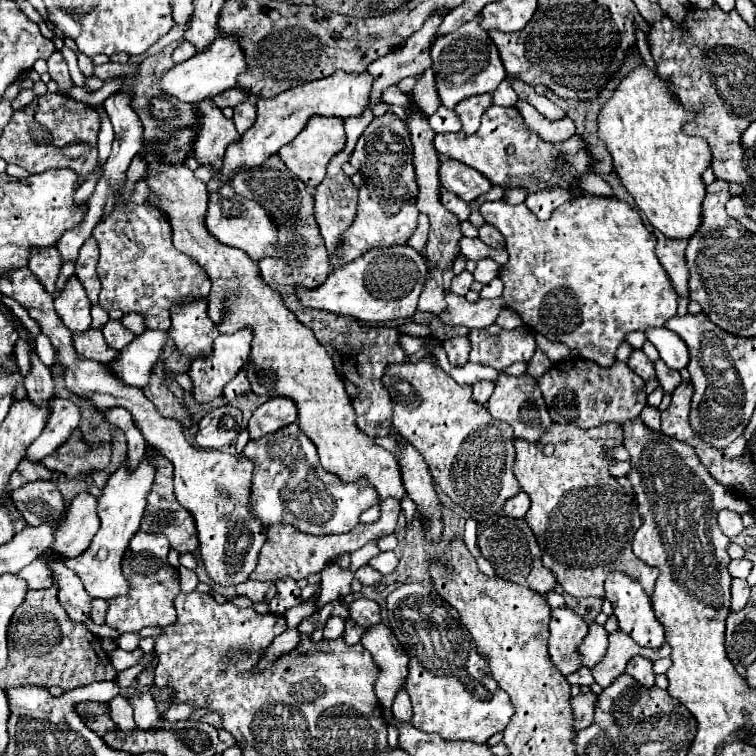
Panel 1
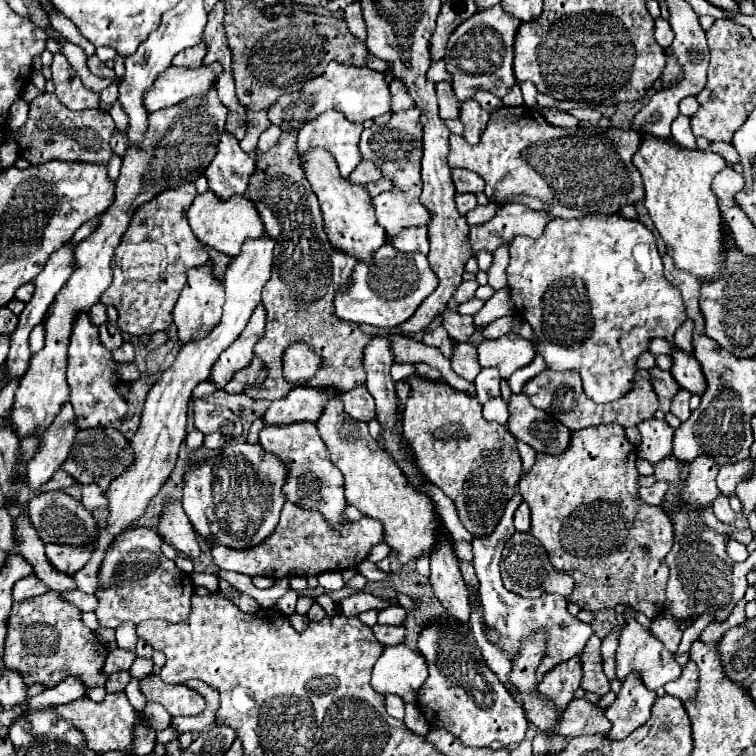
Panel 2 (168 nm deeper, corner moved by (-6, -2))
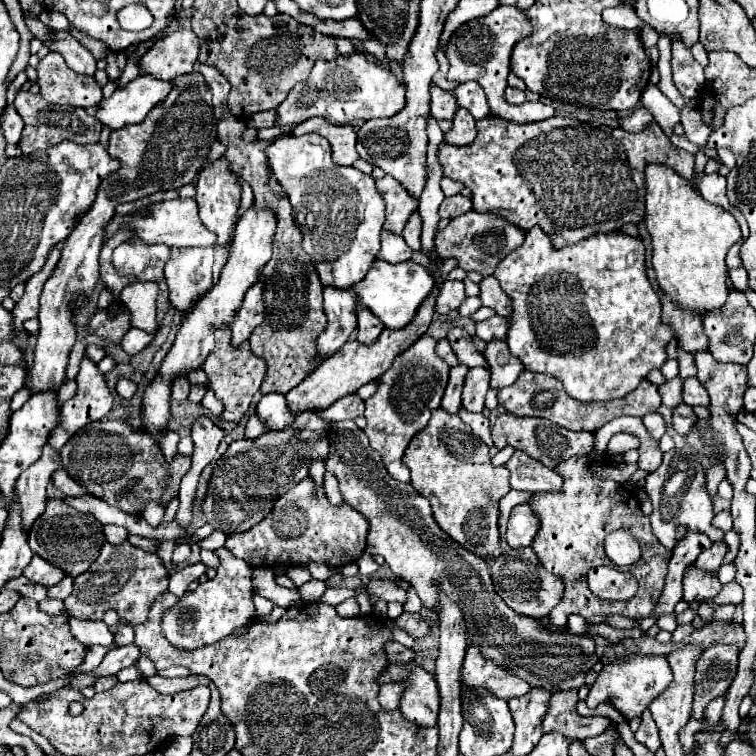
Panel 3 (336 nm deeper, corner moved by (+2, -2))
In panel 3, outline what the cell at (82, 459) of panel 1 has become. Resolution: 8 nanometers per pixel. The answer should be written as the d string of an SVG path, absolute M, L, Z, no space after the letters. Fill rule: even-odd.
M123 420L115 422L91 422L83 426L61 450L61 462L65 472L81 484L89 494L105 500L111 506L121 508L127 514L141 516L145 502L157 500L167 506L179 494L179 482L191 468L191 456L175 454L171 462L165 462L161 448L157 448L155 440L143 430L133 428ZM169 476L171 482L167 488L161 488L163 478Z

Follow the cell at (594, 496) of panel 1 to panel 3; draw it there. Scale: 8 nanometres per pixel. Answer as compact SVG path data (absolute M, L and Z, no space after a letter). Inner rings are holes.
M593 452L589 458L569 458L561 462L557 466L557 472L565 480L561 492L535 492L529 502L541 518L541 530L531 548L545 570L561 576L565 584L563 600L549 614L549 622L561 630L565 628L571 614L579 614L591 624L607 624L609 616L615 614L623 618L649 616L665 586L671 554L657 542L655 534L651 532L649 518L643 516L637 496L613 480L597 480L593 476L593 468L603 464L609 466L609 460L597 458ZM621 528L629 528L641 546L641 558L633 566L627 566L627 570L639 580L639 602L601 602L601 598L591 594L587 588L587 570L613 564L605 554L603 542L607 534Z

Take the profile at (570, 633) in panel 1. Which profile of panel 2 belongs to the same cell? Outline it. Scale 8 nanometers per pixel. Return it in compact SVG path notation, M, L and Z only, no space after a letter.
M579 654L565 662L559 662L555 668L551 668L543 676L543 680L539 682L537 688L547 698L553 698L555 706L565 710L565 706L573 700L573 692L581 684L581 672L583 672L583 662L581 662L581 654Z

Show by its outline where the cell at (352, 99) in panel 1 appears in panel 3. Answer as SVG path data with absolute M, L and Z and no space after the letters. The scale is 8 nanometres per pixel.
M353 52L353 54L339 54L335 60L317 60L311 76L297 84L289 96L285 98L285 102L277 108L277 124L285 126L285 124L301 124L309 118L321 116L333 124L349 124L353 120L373 120L373 118L391 118L393 114L401 112L405 108L405 86L397 80L397 76L379 64L373 64L367 60L367 56L363 52Z

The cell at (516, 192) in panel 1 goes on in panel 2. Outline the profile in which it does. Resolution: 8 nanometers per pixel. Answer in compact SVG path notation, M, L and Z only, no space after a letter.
M490 202L488 205L485 206L477 205L466 215L468 225L471 227L486 223L494 217L499 207L500 205L497 205L496 202Z

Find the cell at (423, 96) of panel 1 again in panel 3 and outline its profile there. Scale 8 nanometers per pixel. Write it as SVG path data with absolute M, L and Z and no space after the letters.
M433 86L433 90L431 90L431 116L435 120L451 120L457 108L459 108L457 100L451 92L445 92L439 86Z

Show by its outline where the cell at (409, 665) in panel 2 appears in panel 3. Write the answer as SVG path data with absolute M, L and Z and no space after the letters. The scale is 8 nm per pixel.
M409 662L387 666L385 674L381 674L381 684L391 680L405 682L405 694L401 698L403 716L417 726L437 726L439 688L435 678L415 662Z

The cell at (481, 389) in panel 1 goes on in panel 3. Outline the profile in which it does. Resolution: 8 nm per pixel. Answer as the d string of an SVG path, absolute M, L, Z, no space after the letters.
M469 368L465 376L461 406L469 412L481 412L485 408L485 394L489 390L489 370Z

